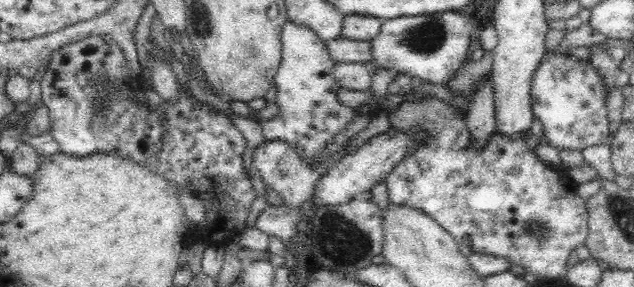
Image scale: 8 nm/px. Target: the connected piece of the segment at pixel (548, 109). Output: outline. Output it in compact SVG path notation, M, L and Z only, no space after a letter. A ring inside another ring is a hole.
M548 51L540 59L534 75L532 75L532 83L530 91L530 99L534 117L538 118L543 125L543 134L547 137L552 147L560 150L578 150L583 151L590 145L600 145L604 143L604 139L609 137L606 98L610 89L604 85L602 74L592 66L587 56L576 56L572 53L558 53L556 51Z

